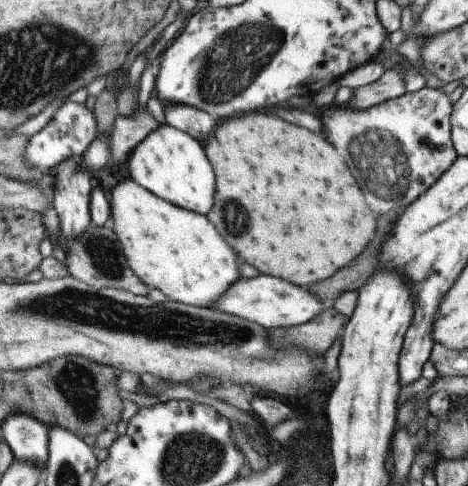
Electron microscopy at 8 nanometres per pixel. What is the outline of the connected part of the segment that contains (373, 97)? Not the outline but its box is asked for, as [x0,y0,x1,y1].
[344,69,406,109]

